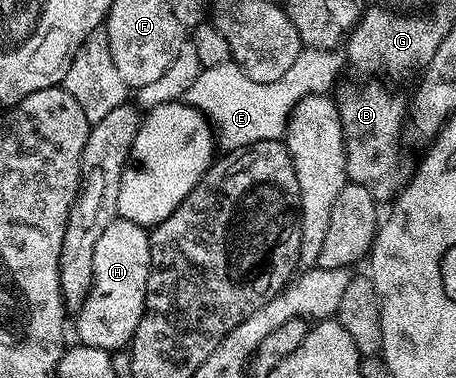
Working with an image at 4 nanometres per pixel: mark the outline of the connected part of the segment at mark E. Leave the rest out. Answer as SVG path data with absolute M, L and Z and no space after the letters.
M305 47L282 77L271 83L259 83L248 77L231 59L227 63L219 63L219 67L202 69L195 83L187 87L183 100L209 118L220 148L222 145L229 149L225 151L246 149L260 141L282 140L295 103L312 93L328 94L341 68L344 70L346 65L344 52Z

